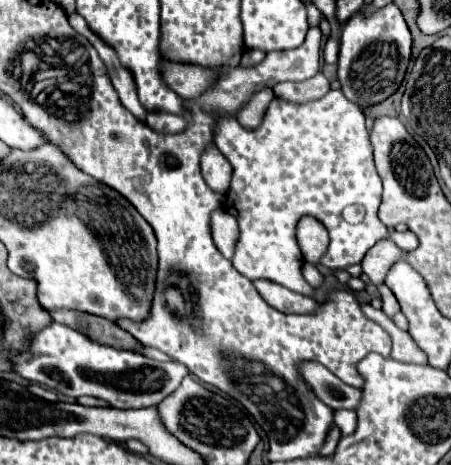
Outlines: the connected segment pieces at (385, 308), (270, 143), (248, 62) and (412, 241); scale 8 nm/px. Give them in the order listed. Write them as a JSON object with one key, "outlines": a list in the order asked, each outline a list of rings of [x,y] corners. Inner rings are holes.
{"outlines":[[[[380,284],[378,286],[378,292],[380,292],[380,296],[382,296],[382,312],[388,316],[388,318],[394,318],[394,314],[400,310],[400,304],[398,304],[398,300],[396,300],[396,296],[390,292],[390,288],[386,286],[386,284]]],[[[330,90],[324,98],[316,100],[316,102],[308,102],[308,104],[288,104],[288,102],[276,102],[276,106],[268,106],[266,110],[266,116],[264,116],[264,122],[260,128],[256,130],[246,130],[242,128],[236,118],[222,118],[222,122],[216,126],[216,134],[214,134],[214,142],[216,142],[216,148],[226,156],[226,160],[230,162],[230,166],[234,168],[234,174],[232,174],[232,184],[230,184],[230,190],[226,192],[226,200],[222,204],[222,208],[236,216],[238,220],[238,226],[240,226],[240,238],[238,238],[238,246],[236,246],[236,254],[232,258],[232,264],[236,270],[240,270],[246,278],[250,280],[258,280],[258,278],[268,278],[268,280],[274,280],[290,290],[296,290],[300,294],[308,294],[312,296],[310,292],[310,286],[308,282],[304,280],[302,276],[302,252],[298,248],[298,242],[296,242],[296,222],[300,216],[308,214],[308,216],[314,216],[318,218],[328,234],[330,234],[330,244],[332,244],[332,254],[324,254],[320,264],[324,264],[326,268],[332,268],[332,270],[346,270],[348,266],[352,264],[360,264],[364,254],[382,238],[388,238],[388,228],[378,220],[378,206],[380,206],[380,198],[382,198],[382,180],[374,168],[374,158],[372,158],[372,144],[370,144],[370,136],[368,136],[368,130],[364,126],[364,112],[360,112],[360,108],[356,108],[354,102],[350,102],[342,90]]],[[[246,50],[244,52],[244,56],[242,56],[242,60],[240,60],[240,66],[242,68],[250,68],[250,66],[256,66],[256,64],[260,64],[262,60],[264,60],[264,52],[250,52],[250,50]]],[[[410,230],[405,232],[394,232],[393,236],[391,235],[391,238],[394,243],[404,251],[412,251],[416,249],[419,244],[416,235]]]]}

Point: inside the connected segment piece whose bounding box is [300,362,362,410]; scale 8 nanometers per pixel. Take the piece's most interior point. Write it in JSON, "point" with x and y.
{"point":[328,388]}

